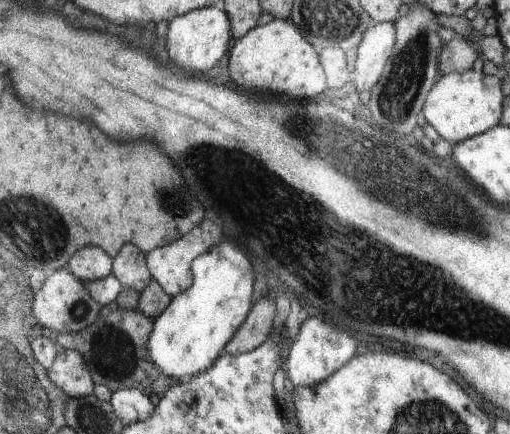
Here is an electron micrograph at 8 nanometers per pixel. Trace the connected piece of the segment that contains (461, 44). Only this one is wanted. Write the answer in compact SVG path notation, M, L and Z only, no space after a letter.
M456 36L447 42L439 56L439 68L443 74L462 73L473 69L475 61L482 56L478 48L463 36Z

